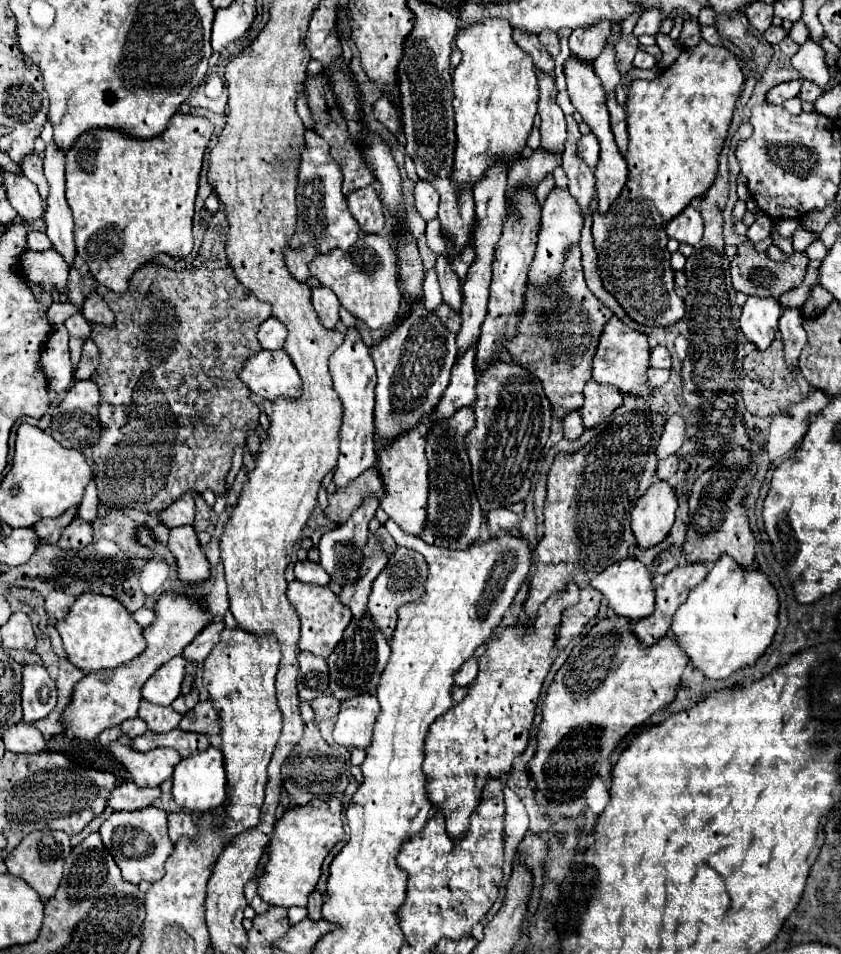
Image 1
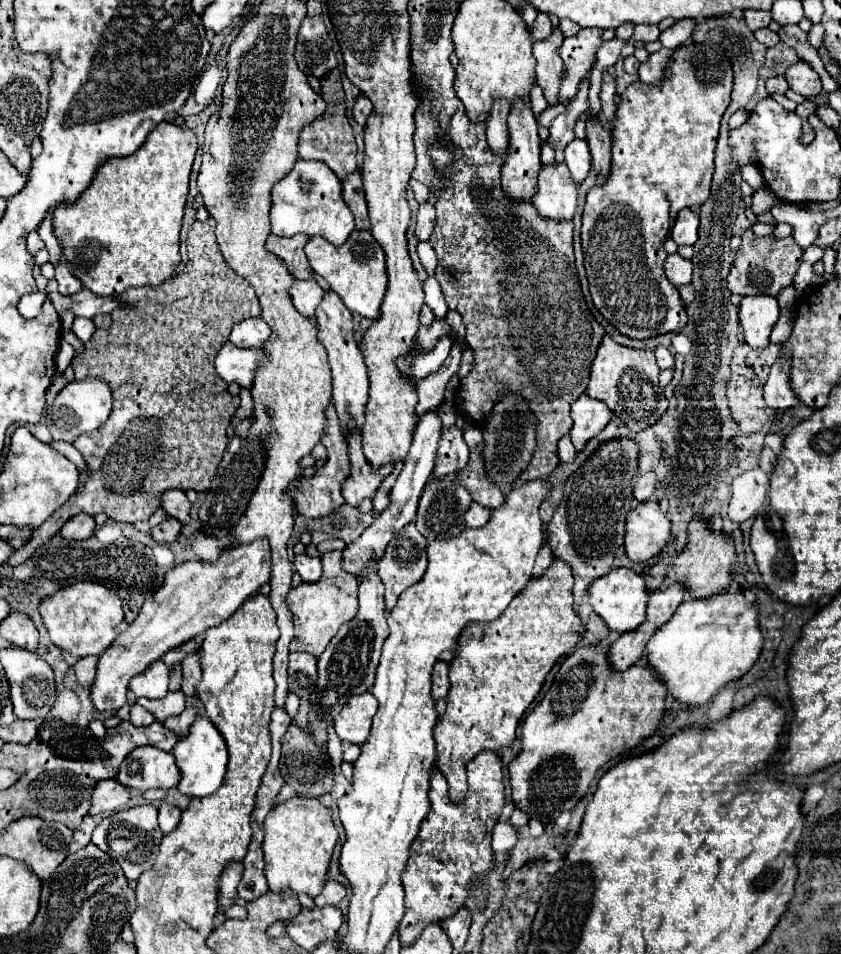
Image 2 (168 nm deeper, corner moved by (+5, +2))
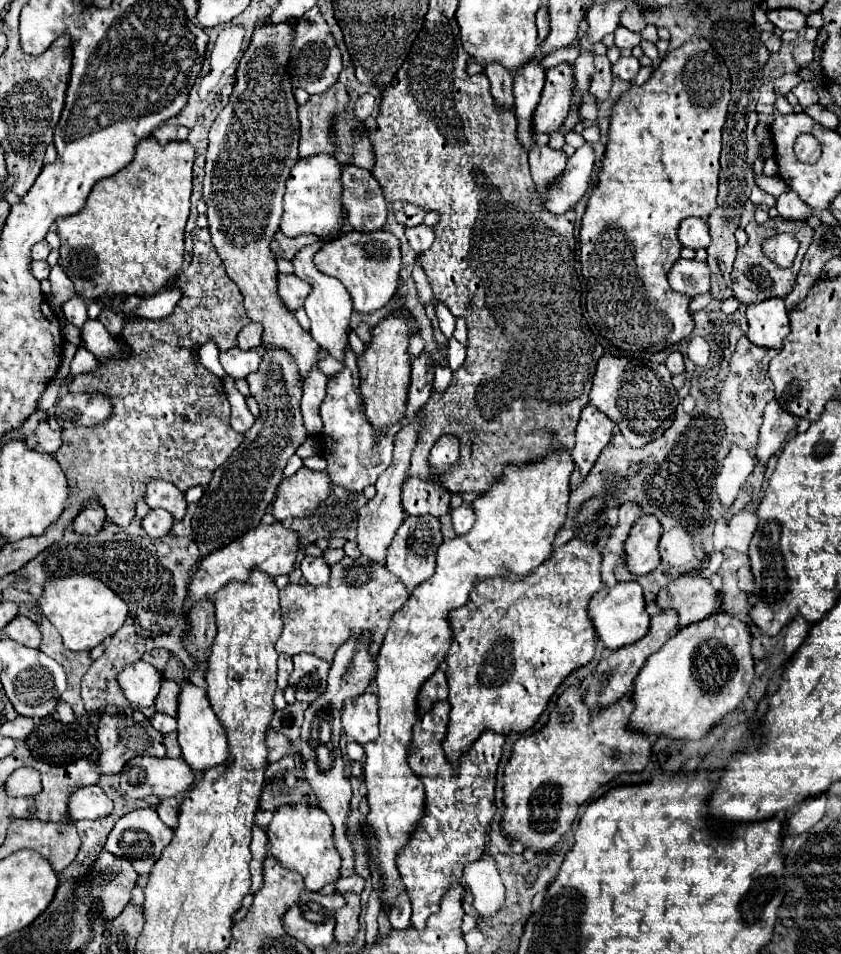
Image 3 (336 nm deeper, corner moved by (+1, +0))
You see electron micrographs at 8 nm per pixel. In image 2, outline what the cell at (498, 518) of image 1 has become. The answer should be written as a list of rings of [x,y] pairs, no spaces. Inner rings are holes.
[[[473,503],[471,509],[467,509],[467,513],[465,513],[467,527],[483,527],[487,521],[489,521],[489,509],[481,507],[477,503]]]

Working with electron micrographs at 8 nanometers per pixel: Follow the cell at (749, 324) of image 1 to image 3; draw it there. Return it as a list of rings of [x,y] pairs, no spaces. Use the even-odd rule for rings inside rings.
[[[767,299],[747,307],[747,339],[759,347],[779,349],[789,333],[789,317],[783,299]]]

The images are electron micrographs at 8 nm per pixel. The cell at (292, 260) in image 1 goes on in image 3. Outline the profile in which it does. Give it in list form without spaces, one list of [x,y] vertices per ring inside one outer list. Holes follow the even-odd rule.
[[[281,231],[275,233],[273,241],[271,241],[271,251],[275,253],[275,257],[285,257],[285,259],[293,259],[297,255],[297,251],[305,245],[313,245],[317,243],[319,239],[315,235],[301,235],[301,237],[295,237],[295,239],[289,239],[285,237]]]

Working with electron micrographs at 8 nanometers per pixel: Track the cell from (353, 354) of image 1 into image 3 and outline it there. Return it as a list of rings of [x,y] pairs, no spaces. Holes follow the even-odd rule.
[[[323,241],[315,243],[313,247],[303,247],[303,251],[299,251],[299,255],[295,255],[293,267],[295,267],[295,275],[305,279],[307,283],[311,283],[311,287],[313,287],[313,291],[311,291],[307,303],[305,303],[305,311],[307,311],[307,315],[311,319],[311,331],[309,333],[313,335],[313,339],[323,349],[329,351],[331,357],[335,357],[337,361],[343,361],[345,349],[349,345],[347,335],[349,335],[349,329],[351,329],[349,327],[349,319],[351,319],[353,307],[351,307],[351,297],[349,297],[347,289],[343,287],[343,283],[333,279],[333,277],[329,277],[329,275],[325,275],[325,273],[321,273],[313,265],[313,255],[317,253],[317,249],[321,249],[321,245],[323,245]]]

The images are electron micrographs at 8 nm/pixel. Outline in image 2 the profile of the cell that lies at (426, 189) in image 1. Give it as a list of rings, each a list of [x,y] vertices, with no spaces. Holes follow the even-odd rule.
[[[423,203],[419,205],[419,211],[417,211],[417,223],[415,223],[415,237],[419,241],[427,241],[433,233],[433,227],[435,227],[435,209],[433,205],[429,203]]]

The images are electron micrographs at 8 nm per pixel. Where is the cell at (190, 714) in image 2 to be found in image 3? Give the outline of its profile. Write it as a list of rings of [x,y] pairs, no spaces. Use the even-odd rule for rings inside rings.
[[[171,731],[165,735],[165,747],[167,747],[167,757],[181,757],[179,743],[177,743],[177,731]]]

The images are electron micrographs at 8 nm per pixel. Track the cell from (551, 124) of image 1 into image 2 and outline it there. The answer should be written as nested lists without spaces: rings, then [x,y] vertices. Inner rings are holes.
[[[555,27],[551,37],[547,37],[547,41],[533,43],[533,55],[537,59],[537,81],[551,107],[557,103],[557,93],[559,93],[559,83],[561,83],[563,61],[559,57],[559,49],[561,49],[563,39],[565,39],[563,31]]]

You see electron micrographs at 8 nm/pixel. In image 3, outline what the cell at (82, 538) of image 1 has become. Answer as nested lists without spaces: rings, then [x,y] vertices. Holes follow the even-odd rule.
[[[95,501],[87,503],[83,511],[73,521],[73,531],[79,535],[95,535],[101,531],[105,521],[105,511]]]

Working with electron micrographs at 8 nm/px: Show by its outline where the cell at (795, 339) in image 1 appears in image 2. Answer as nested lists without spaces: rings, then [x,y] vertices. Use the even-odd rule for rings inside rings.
[[[777,359],[775,365],[771,367],[769,379],[763,385],[763,399],[765,405],[769,409],[773,409],[775,413],[785,413],[791,407],[799,407],[801,401],[795,397],[795,393],[791,391],[789,385],[789,361],[787,359]]]

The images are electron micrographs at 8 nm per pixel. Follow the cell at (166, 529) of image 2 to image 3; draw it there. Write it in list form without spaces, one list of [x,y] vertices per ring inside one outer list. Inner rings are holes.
[[[151,509],[151,513],[141,521],[145,533],[153,539],[161,539],[161,537],[169,535],[173,523],[175,523],[175,519],[171,517],[169,511],[155,511],[155,509]]]

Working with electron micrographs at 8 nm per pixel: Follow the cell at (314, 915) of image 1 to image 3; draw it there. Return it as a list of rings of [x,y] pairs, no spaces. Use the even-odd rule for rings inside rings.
[[[351,875],[351,877],[345,877],[345,879],[339,879],[337,883],[335,883],[335,893],[339,893],[339,895],[343,895],[343,893],[347,893],[347,891],[353,891],[353,893],[361,893],[363,891],[363,879],[359,877],[359,875]]]

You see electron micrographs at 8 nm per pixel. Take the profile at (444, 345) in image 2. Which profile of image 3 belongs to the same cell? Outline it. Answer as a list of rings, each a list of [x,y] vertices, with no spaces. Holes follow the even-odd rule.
[[[437,301],[439,305],[437,305],[437,317],[439,317],[439,327],[441,327],[441,331],[443,331],[443,335],[447,337],[447,339],[451,339],[453,337],[453,331],[455,331],[455,317],[451,315],[451,311],[441,303],[441,301]]]

